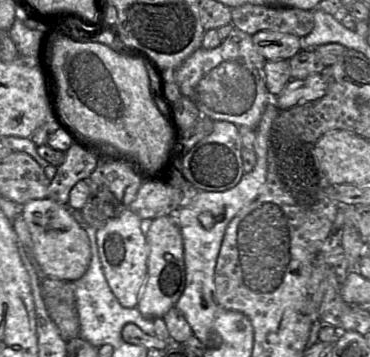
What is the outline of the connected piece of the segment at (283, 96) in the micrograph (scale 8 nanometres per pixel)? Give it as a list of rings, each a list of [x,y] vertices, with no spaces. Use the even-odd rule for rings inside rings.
[[[321,73],[304,79],[291,79],[282,92],[273,97],[277,108],[285,111],[299,104],[319,99],[327,92],[327,82]]]

